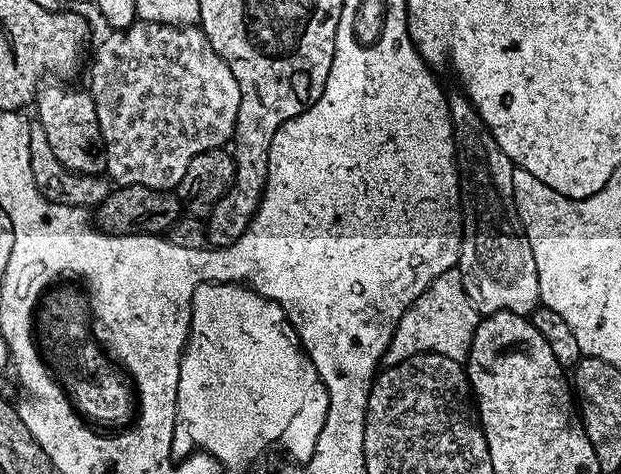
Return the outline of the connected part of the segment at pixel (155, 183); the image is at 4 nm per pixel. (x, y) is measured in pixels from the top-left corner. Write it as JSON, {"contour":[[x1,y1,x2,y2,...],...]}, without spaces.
{"contour":[[137,21,125,31,116,29,108,34,112,35,96,47,90,86,98,113,102,163,107,178,116,187,146,185,163,191,179,188,190,161,198,153,223,148,236,132,240,104,238,81,199,26,171,27,168,23]]}

